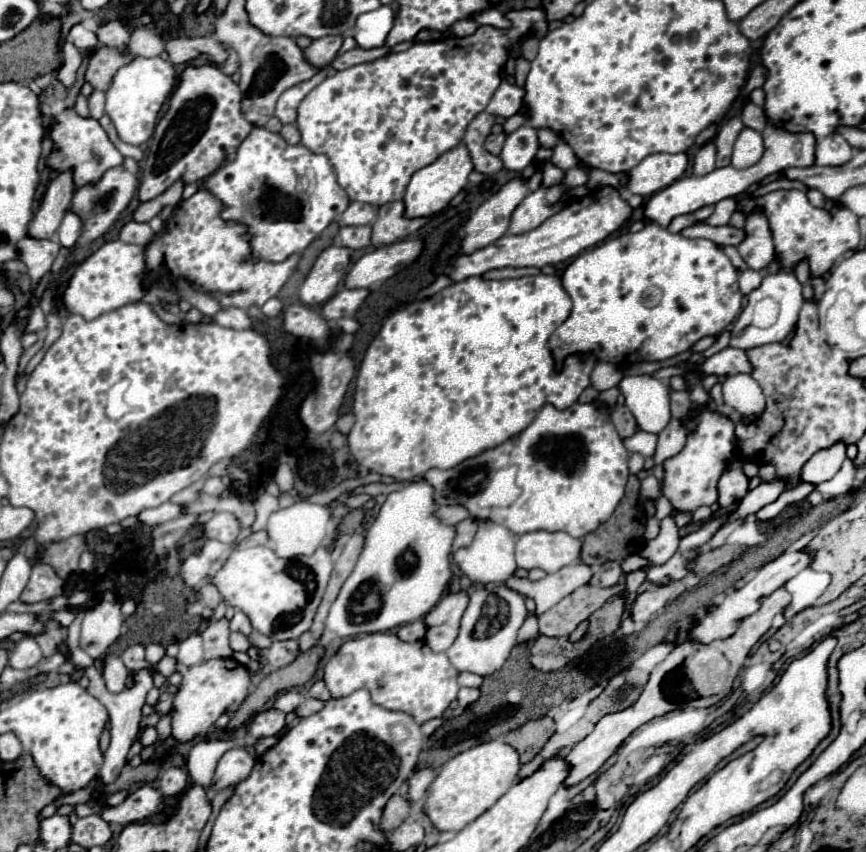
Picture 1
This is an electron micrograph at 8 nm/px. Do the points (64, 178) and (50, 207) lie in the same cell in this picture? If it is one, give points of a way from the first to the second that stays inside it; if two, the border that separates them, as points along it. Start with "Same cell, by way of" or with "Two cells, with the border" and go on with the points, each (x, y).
Same cell, by way of (53, 193)

